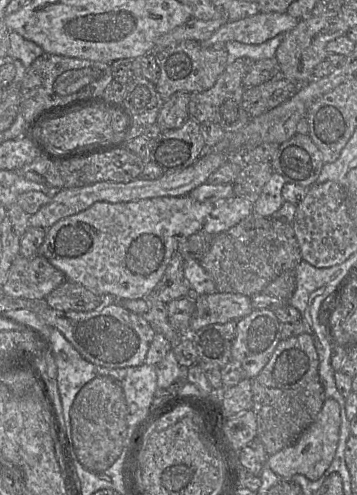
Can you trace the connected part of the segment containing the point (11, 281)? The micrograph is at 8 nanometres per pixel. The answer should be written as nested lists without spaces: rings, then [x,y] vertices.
[[[20,254],[8,270],[7,281],[2,286],[2,294],[29,300],[45,299],[65,281],[65,275],[44,256],[25,258]]]

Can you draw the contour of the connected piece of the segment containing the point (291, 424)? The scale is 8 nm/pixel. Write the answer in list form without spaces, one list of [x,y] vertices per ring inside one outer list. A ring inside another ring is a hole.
[[[304,332],[281,339],[266,365],[252,379],[256,437],[269,456],[292,445],[321,410],[326,398],[318,368],[319,359],[314,340],[310,334]]]

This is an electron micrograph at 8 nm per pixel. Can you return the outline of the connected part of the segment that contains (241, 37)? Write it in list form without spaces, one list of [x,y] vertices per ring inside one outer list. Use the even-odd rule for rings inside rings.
[[[262,13],[228,21],[215,31],[208,39],[200,42],[203,47],[211,47],[217,43],[237,41],[244,44],[260,44],[274,38],[278,34],[287,33],[298,24],[296,19],[287,13]]]

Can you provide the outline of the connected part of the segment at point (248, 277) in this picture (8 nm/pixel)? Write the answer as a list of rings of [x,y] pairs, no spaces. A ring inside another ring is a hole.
[[[252,214],[236,226],[215,235],[209,251],[199,263],[213,279],[217,292],[252,297],[262,293],[282,273],[295,269],[301,260],[292,223]]]

